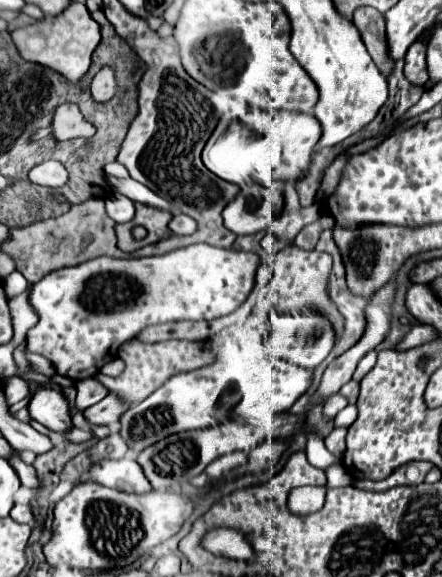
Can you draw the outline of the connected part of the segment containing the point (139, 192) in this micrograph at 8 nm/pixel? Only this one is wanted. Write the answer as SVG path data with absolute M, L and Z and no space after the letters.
M107 178L107 182L109 182L109 186L111 186L115 192L131 198L133 202L141 202L141 204L155 206L155 208L169 210L169 212L173 210L173 206L171 206L167 200L161 200L161 198L155 196L147 186L135 182L133 178L123 178L123 180L119 180L119 178Z

